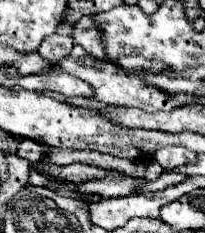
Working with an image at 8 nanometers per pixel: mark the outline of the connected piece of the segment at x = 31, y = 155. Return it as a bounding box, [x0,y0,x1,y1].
[18,140,42,164]

